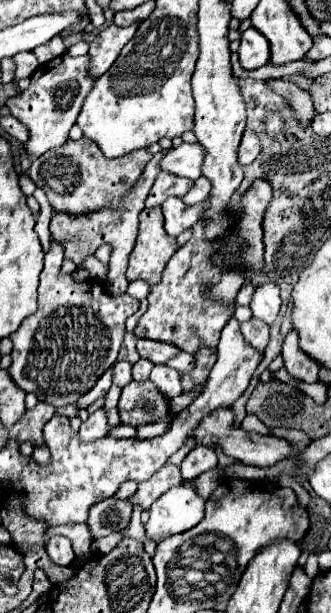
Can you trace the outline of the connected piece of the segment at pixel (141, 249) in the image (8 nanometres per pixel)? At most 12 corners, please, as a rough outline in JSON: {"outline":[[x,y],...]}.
{"outline":[[161,208],[143,210],[127,280],[159,284],[175,250]]}

